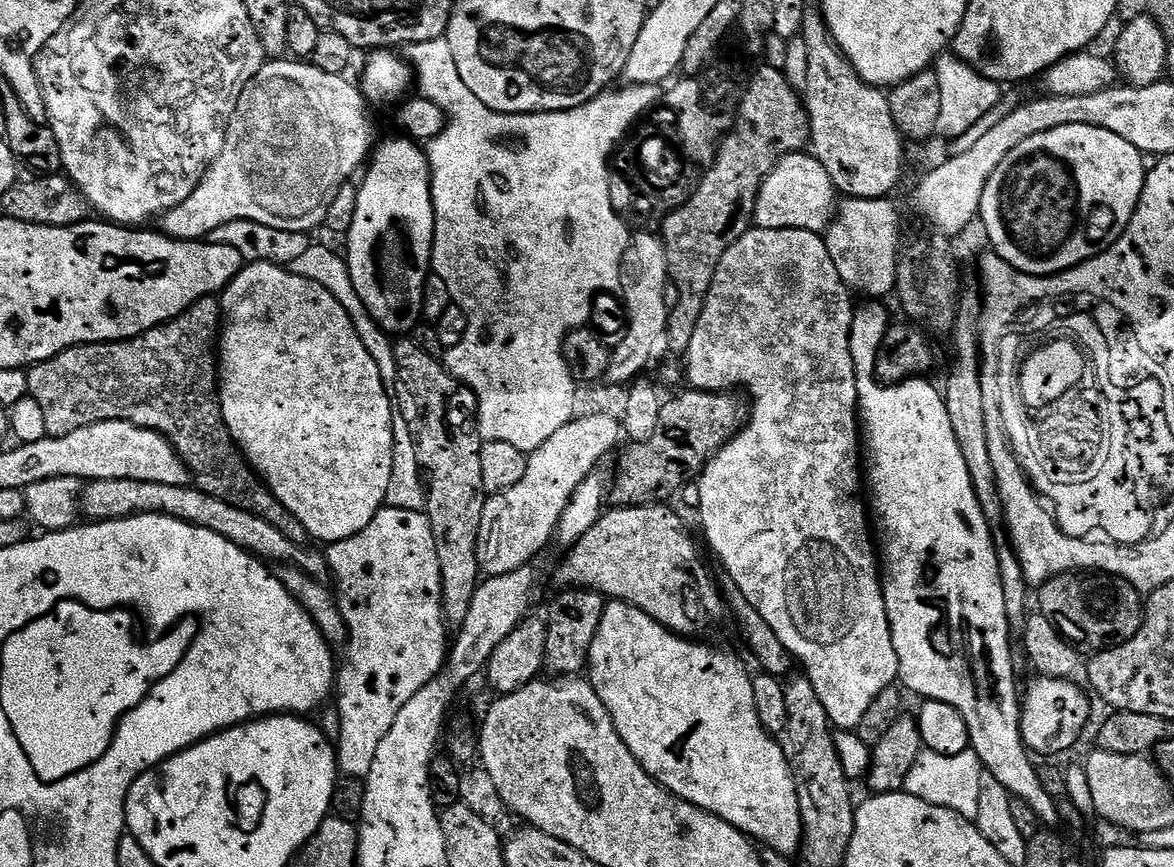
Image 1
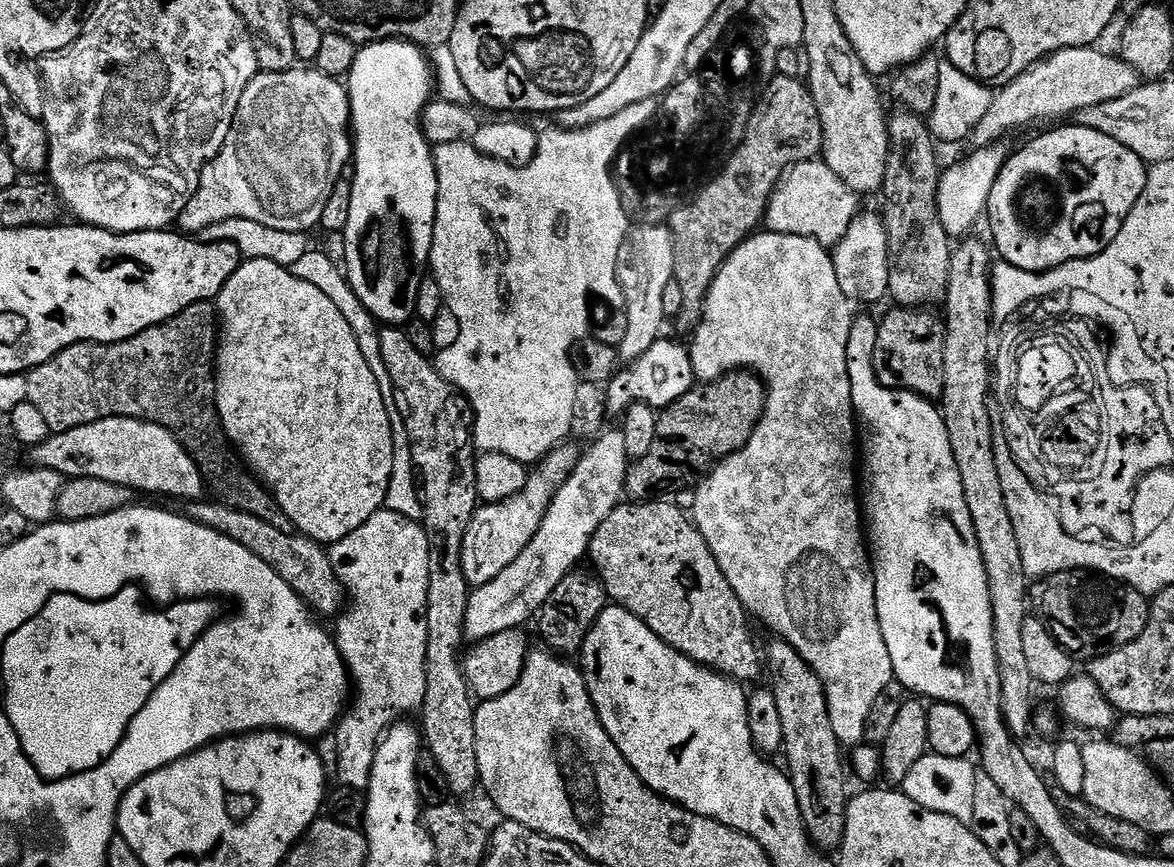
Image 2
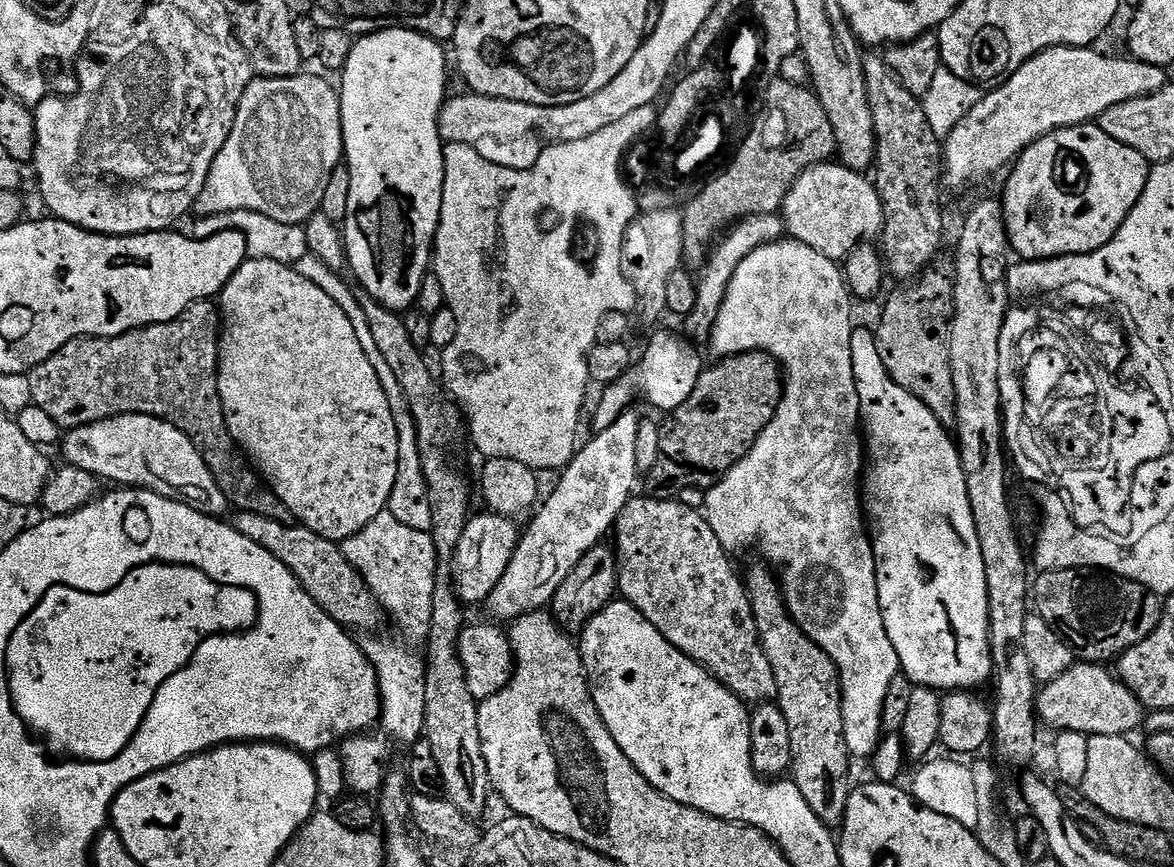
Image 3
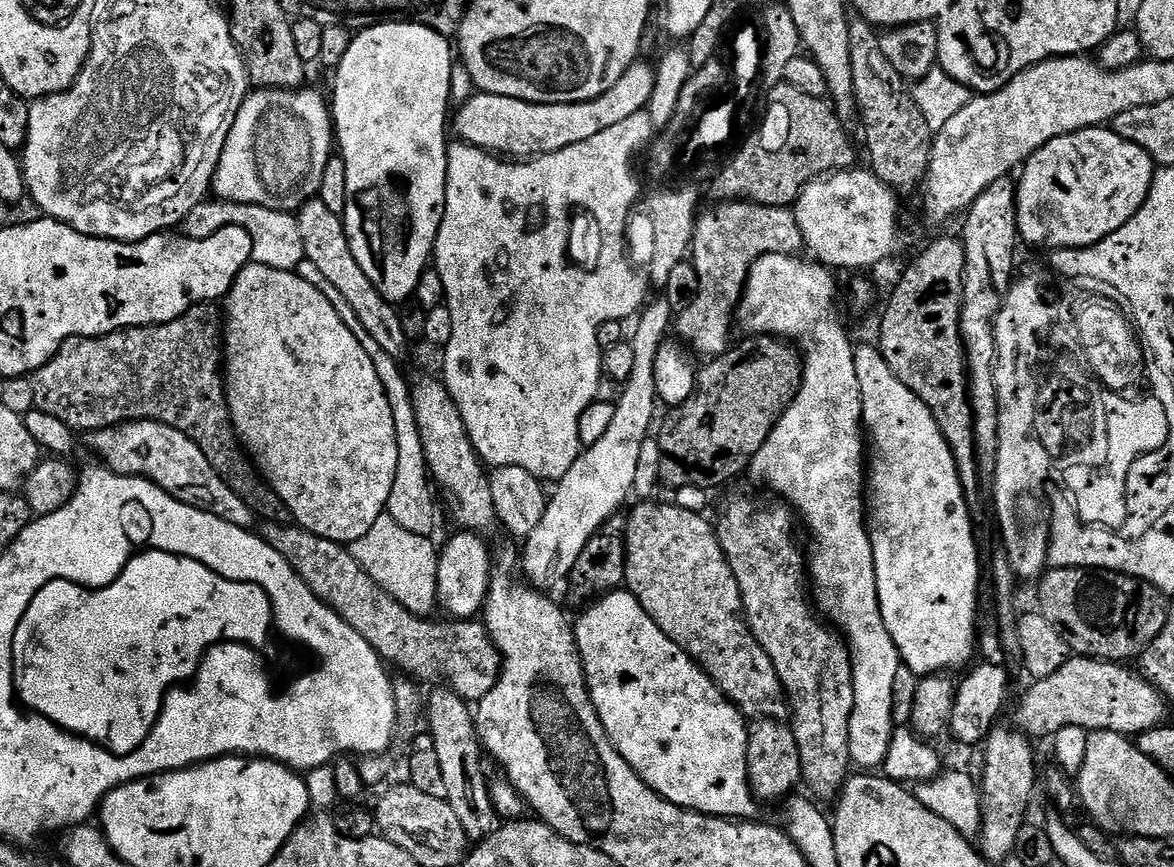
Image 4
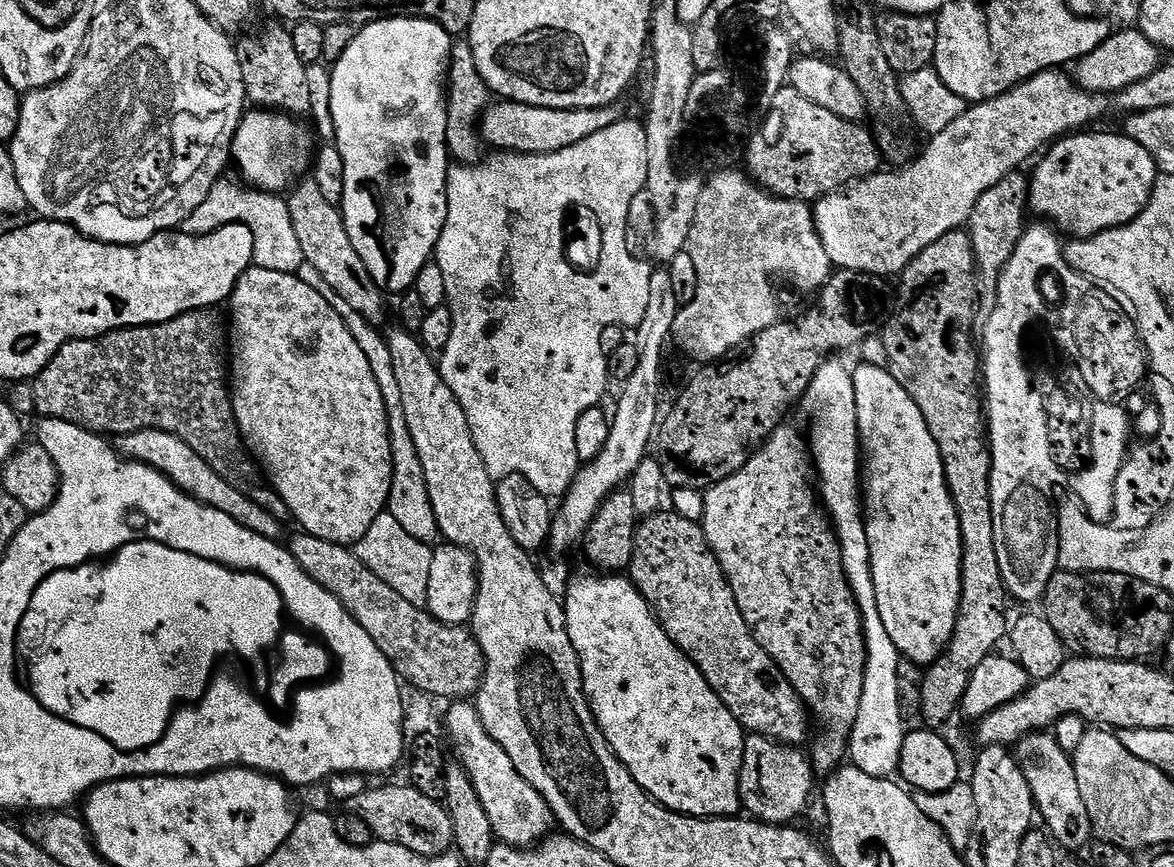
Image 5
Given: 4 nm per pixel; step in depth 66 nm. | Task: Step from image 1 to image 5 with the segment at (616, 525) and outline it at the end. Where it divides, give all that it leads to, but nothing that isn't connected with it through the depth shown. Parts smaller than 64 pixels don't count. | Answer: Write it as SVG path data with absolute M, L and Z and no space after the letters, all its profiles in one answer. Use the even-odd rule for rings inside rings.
M659 510L653 513L652 516L645 516L639 521L636 530L636 541L634 542L634 558L632 559L632 567L630 569L630 579L636 585L637 590L642 594L642 598L651 606L653 612L656 613L656 618L659 620L664 633L675 642L678 647L684 651L689 658L692 659L692 664L698 666L700 673L706 678L706 682L710 682L710 686L714 690L714 694L718 694L718 698L722 698L722 702L726 706L726 710L730 710L730 714L734 714L734 718L740 723L740 727L745 733L755 734L758 736L769 736L772 740L778 741L779 744L789 746L800 746L809 739L810 728L808 732L808 720L810 724L810 713L804 707L803 700L800 695L794 690L794 686L790 686L790 682L782 674L782 670L770 658L770 654L766 654L766 650L762 650L762 646L752 636L750 626L746 626L746 618L742 618L742 610L738 610L738 602L734 598L734 590L730 590L730 582L726 578L726 574L722 570L722 566L718 562L718 558L710 550L710 546L704 537L703 527L697 521L690 518L684 518L673 510Z

